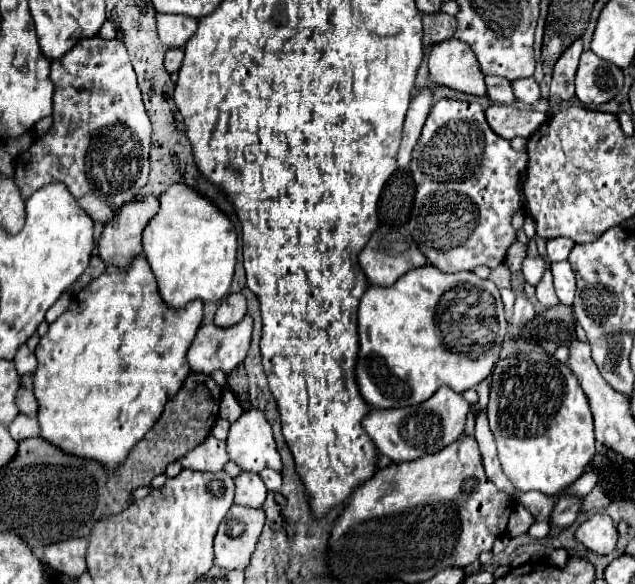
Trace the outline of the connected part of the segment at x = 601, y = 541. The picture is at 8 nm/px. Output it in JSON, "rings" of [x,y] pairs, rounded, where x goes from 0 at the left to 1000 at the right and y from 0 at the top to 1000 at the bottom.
{"rings":[[[934,880],[909,901],[906,925],[937,949],[959,949],[972,932],[972,904],[959,880]]]}

